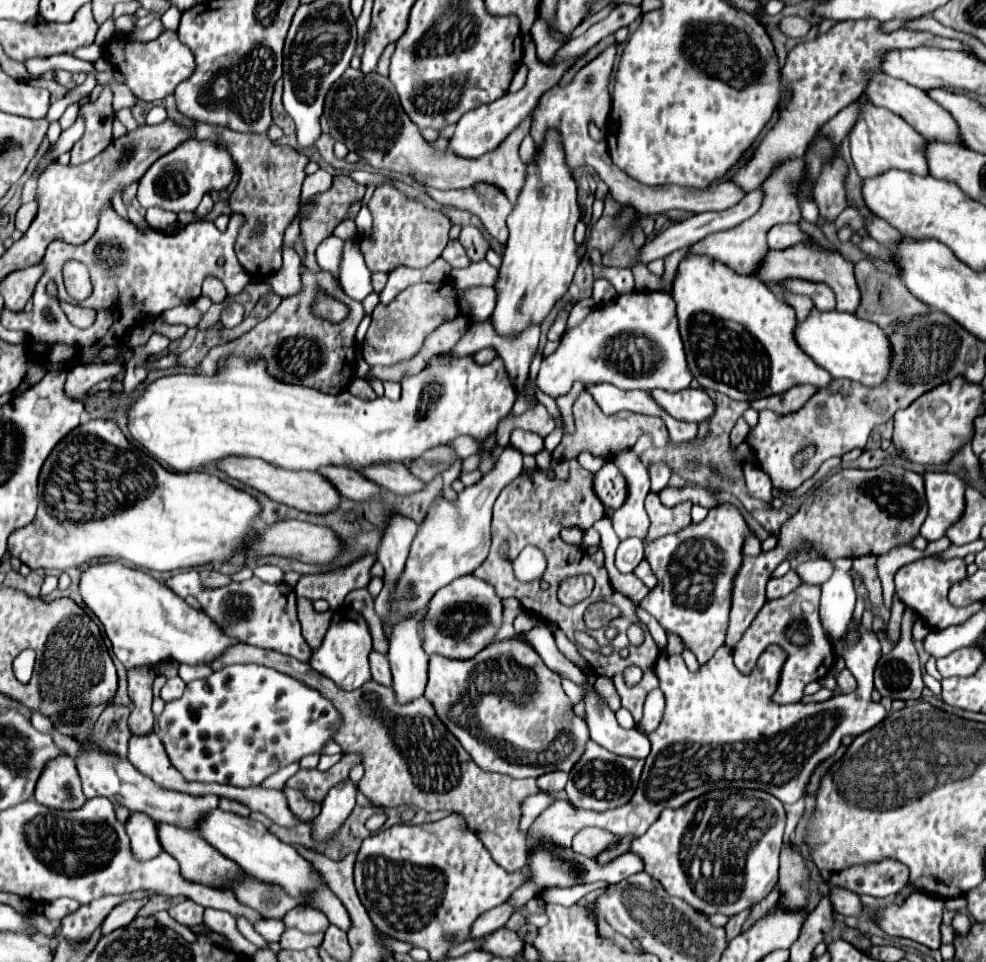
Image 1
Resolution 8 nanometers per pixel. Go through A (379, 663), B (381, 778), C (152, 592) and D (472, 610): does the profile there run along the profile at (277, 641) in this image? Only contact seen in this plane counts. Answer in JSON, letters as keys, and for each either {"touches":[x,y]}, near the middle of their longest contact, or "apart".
{"A":"apart","B":{"touches":[274,650]},"C":{"touches":[220,625]},"D":"apart"}

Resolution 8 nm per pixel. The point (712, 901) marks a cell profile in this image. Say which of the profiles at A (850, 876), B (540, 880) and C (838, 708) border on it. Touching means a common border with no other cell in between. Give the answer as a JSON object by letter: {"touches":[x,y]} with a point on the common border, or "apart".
{"A":"apart","B":{"touches":[639,858]},"C":{"touches":[706,793]}}

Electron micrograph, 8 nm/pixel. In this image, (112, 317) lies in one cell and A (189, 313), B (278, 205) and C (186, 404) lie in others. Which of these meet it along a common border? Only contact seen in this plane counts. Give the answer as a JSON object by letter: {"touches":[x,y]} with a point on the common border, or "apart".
{"A":{"touches":[175,307]},"B":{"touches":[234,245]},"C":"apart"}

